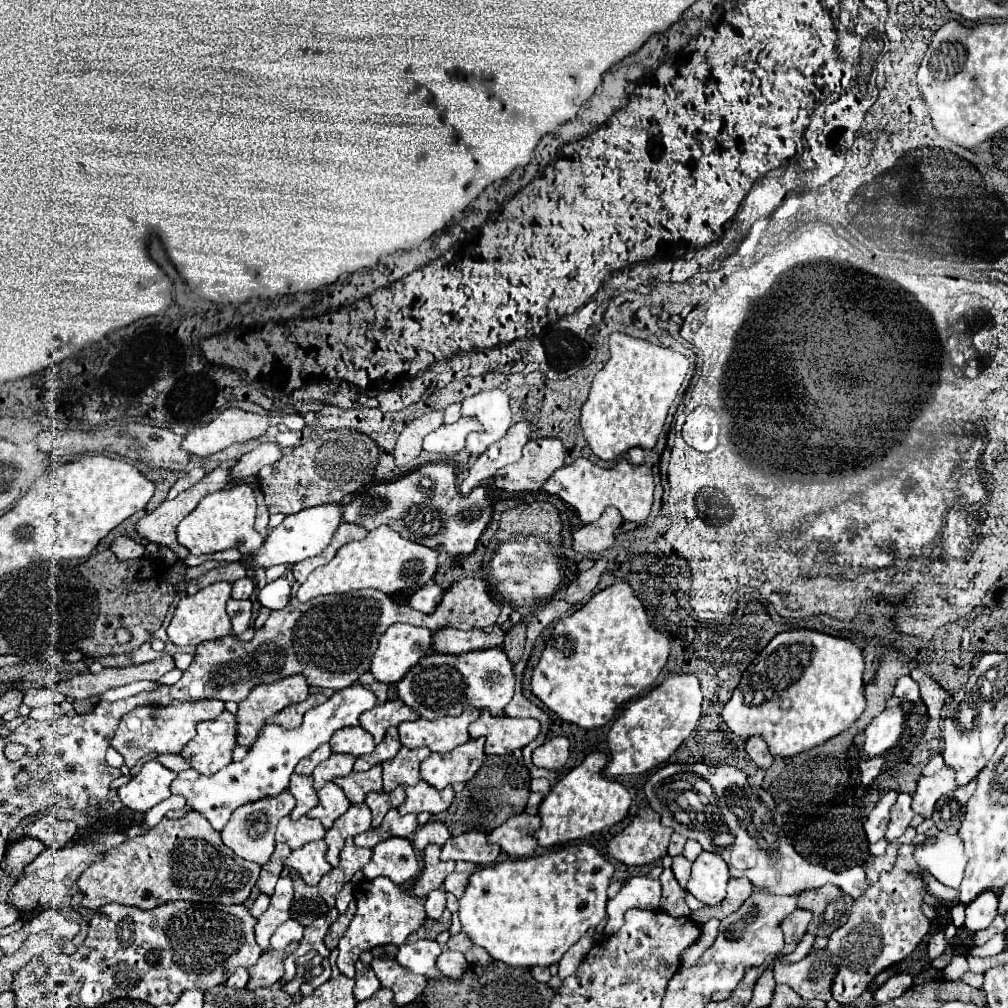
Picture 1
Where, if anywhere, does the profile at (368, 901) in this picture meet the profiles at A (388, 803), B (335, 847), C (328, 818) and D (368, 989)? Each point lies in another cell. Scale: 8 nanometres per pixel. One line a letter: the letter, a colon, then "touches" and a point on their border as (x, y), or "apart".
A: apart
B: apart
C: apart
D: touches (354, 968)

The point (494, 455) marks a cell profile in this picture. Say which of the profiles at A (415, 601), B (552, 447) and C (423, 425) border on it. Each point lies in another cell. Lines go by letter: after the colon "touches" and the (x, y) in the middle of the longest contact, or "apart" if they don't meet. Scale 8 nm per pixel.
A: apart
B: touches (512, 462)
C: apart

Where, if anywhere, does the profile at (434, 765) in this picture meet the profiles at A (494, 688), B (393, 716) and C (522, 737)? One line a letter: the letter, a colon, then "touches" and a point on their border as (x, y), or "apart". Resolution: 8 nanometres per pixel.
A: apart
B: apart
C: touches (483, 743)

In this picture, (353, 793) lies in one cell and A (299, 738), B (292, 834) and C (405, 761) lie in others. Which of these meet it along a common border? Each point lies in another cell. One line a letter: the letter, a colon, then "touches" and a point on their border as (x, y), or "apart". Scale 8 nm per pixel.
A: apart
B: apart
C: touches (382, 776)

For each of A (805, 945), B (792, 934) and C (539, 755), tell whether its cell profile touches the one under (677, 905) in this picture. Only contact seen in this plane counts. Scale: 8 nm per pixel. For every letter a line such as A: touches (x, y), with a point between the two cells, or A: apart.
A: apart
B: apart
C: apart

